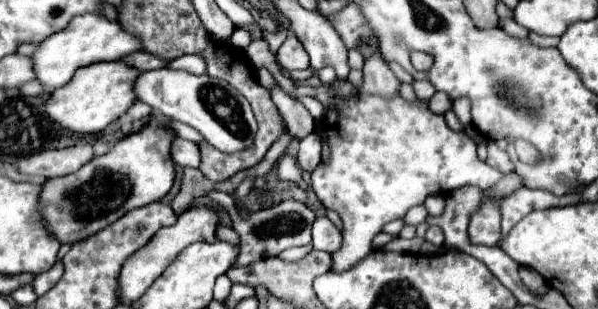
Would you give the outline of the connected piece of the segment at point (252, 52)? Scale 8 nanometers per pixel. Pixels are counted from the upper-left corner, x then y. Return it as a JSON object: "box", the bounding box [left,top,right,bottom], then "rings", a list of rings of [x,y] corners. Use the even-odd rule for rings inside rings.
{"box":[246,39,294,91],"rings":[[[254,39],[254,41],[250,43],[250,47],[246,49],[246,55],[248,55],[248,59],[250,59],[250,63],[252,63],[254,67],[266,67],[266,69],[280,81],[282,87],[286,87],[286,89],[290,89],[290,91],[294,89],[294,83],[292,83],[292,81],[286,81],[286,77],[282,75],[280,65],[276,63],[276,57],[274,57],[274,53],[270,51],[266,39]]]}

